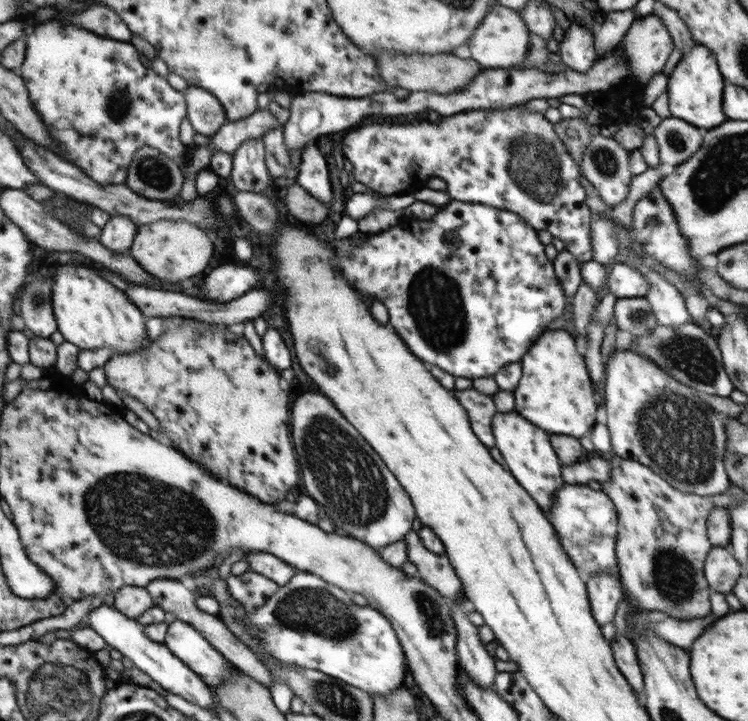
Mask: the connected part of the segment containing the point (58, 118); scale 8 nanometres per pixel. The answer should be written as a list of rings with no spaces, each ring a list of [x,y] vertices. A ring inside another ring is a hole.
[[[57,17],[46,22],[39,23],[33,20],[30,20],[29,22],[29,26],[32,25],[32,34],[24,37],[27,45],[25,59],[20,67],[20,70],[22,70],[21,76],[28,86],[30,97],[36,111],[40,113],[45,124],[48,125],[49,135],[53,136],[53,140],[57,141],[57,146],[65,152],[64,159],[66,161],[81,168],[82,172],[84,172],[88,178],[94,179],[98,184],[116,185],[125,184],[128,174],[127,168],[129,167],[130,161],[135,155],[135,152],[143,146],[156,148],[162,154],[177,161],[179,164],[187,162],[187,160],[191,158],[192,154],[186,150],[179,135],[182,119],[187,116],[187,104],[183,92],[174,89],[168,83],[167,77],[158,76],[158,73],[154,72],[152,67],[144,66],[140,61],[140,57],[138,57],[139,52],[131,42],[120,42],[119,40],[100,37],[75,24],[68,24],[67,22],[63,22],[63,20],[57,20]]]

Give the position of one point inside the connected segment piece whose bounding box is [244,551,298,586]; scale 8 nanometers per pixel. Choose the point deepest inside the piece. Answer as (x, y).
(272, 567)

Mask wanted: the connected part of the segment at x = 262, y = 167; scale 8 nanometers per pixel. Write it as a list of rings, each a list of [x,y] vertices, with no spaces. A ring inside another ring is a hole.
[[[264,138],[245,140],[232,154],[233,167],[229,174],[236,190],[262,193],[271,184],[271,174],[265,163]]]

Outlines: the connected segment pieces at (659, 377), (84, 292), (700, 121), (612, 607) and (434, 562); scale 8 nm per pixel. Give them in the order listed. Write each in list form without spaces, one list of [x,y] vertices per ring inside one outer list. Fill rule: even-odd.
[[[616,345],[616,351],[607,360],[606,412],[612,452],[620,458],[645,464],[674,488],[698,496],[711,496],[727,492],[730,479],[723,461],[727,434],[722,414],[712,410],[699,391],[678,382],[666,371],[632,348]]]
[[[78,264],[58,267],[53,279],[53,310],[66,341],[84,350],[109,348],[114,354],[130,354],[147,346],[146,317],[124,291]]]
[[[698,44],[694,45],[691,51],[682,55],[680,61],[668,77],[667,93],[669,96],[669,109],[672,116],[685,120],[704,131],[720,126],[728,119],[723,111],[723,90],[726,80],[720,72],[716,57],[708,48]]]
[[[603,572],[593,574],[586,583],[591,611],[596,622],[602,627],[613,622],[614,615],[623,597],[622,585],[613,576]]]
[[[411,530],[404,540],[408,547],[407,560],[417,566],[419,578],[451,601],[461,600],[464,595],[461,580],[452,568],[447,555],[430,552],[422,544],[416,531]]]

